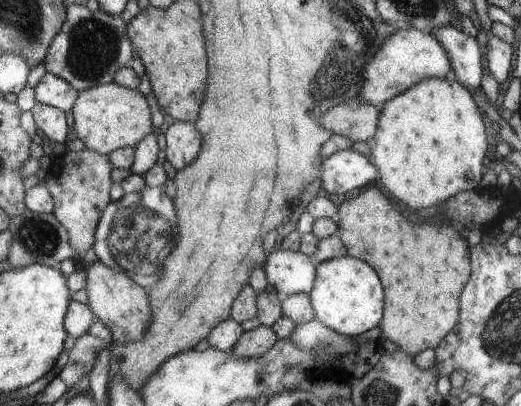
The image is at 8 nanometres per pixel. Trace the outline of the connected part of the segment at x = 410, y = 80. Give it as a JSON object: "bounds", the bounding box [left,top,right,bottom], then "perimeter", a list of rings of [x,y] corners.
{"bounds":[356,28,450,107],"perimeter":[[[414,28],[394,30],[387,35],[369,59],[369,63],[366,62],[363,67],[362,87],[359,87],[359,94],[356,97],[366,104],[381,107],[390,98],[406,91],[417,81],[429,77],[444,78],[450,69],[446,52],[429,33]]]}

